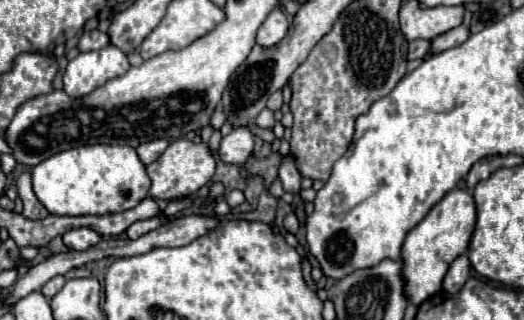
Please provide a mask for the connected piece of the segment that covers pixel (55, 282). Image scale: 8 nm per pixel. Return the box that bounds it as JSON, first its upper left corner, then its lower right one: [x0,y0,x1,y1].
[42,275,66,299]

